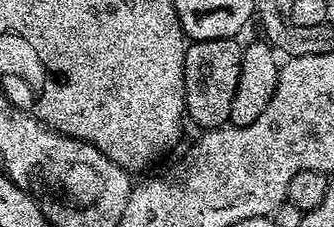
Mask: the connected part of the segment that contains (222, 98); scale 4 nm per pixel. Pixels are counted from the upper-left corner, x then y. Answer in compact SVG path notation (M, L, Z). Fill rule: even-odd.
M237 39L228 40L196 40L186 49L184 58L184 86L186 87L186 114L189 123L199 124L199 129L209 130L223 127L229 121L232 110L232 98L236 94L236 86L240 82L242 69L243 45Z

